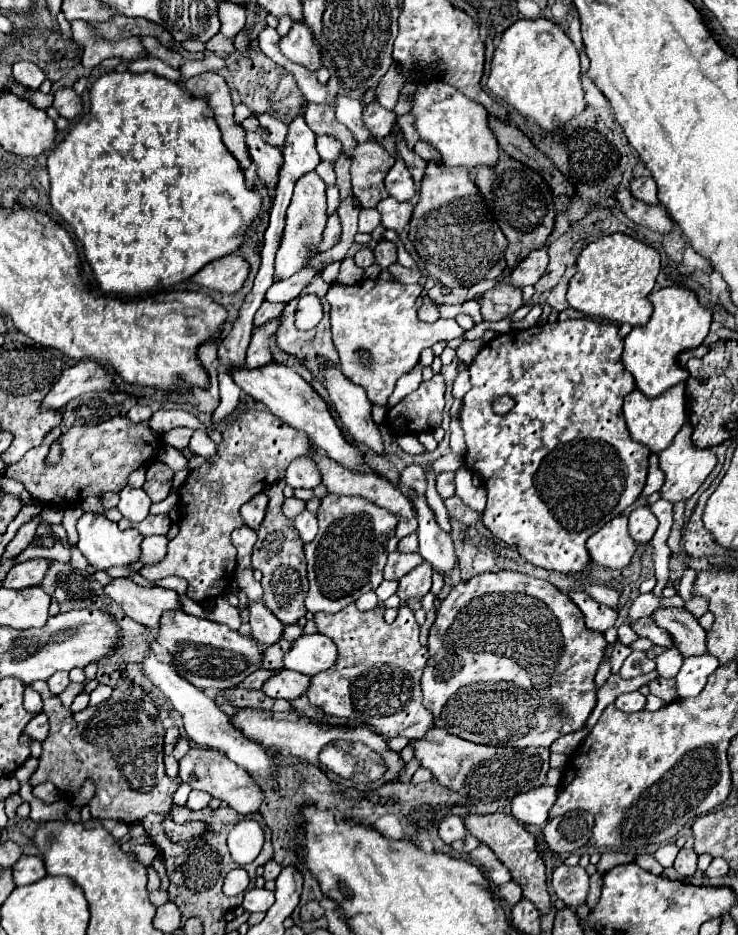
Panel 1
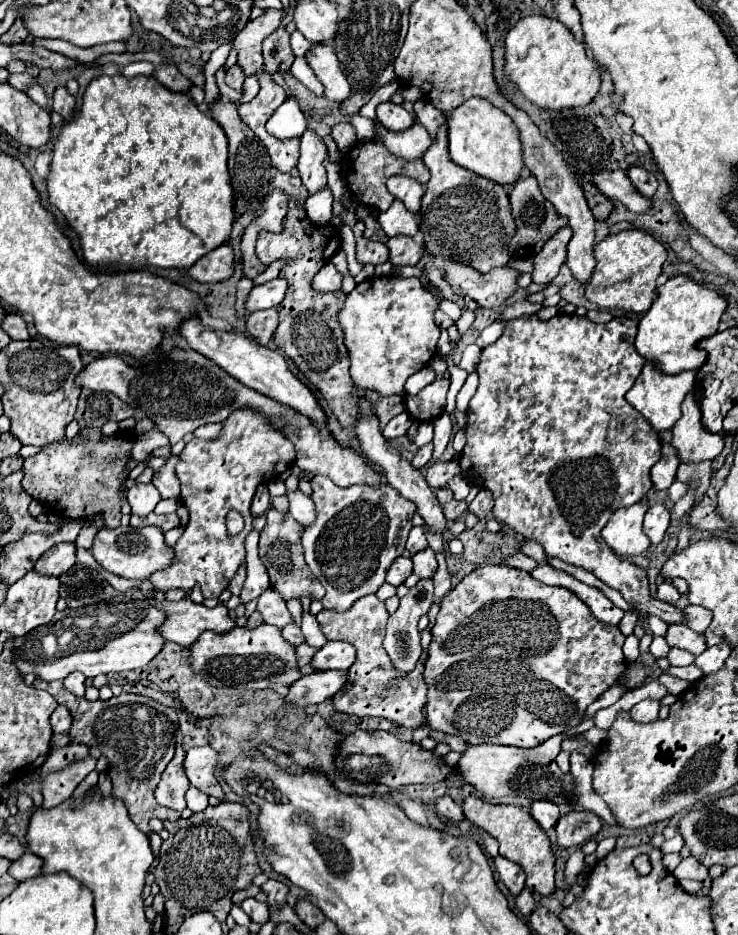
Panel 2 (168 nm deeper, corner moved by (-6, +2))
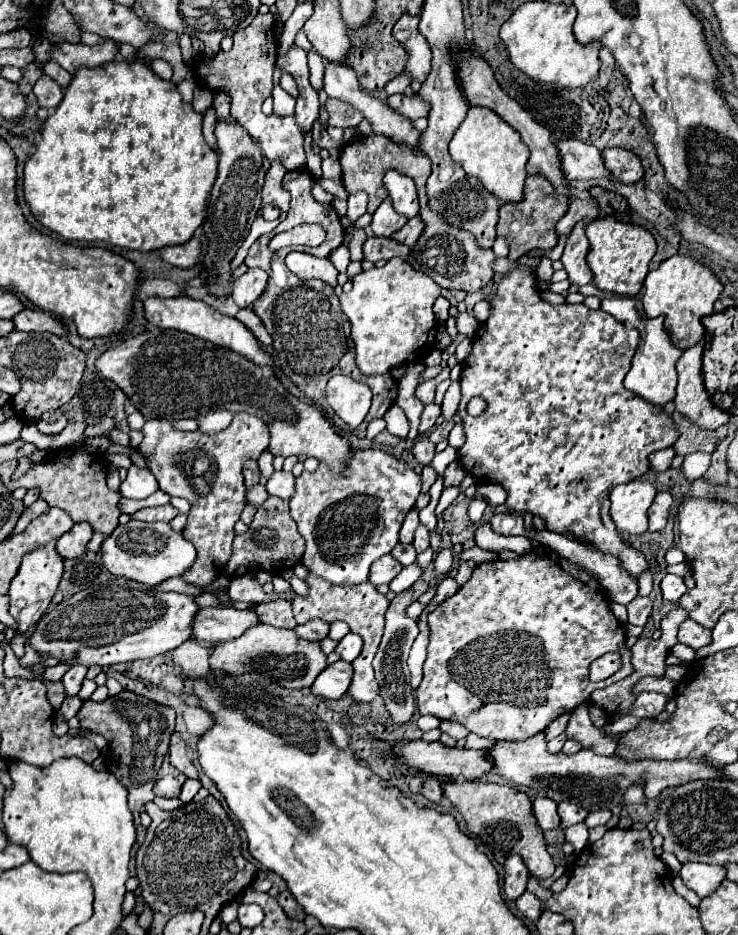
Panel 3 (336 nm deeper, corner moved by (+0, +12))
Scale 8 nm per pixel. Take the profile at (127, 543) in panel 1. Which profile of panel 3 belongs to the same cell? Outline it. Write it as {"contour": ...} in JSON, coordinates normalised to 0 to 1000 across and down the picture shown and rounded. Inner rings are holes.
{"contour":[[[176,556],[173,560],[163,560],[138,582],[138,599],[141,605],[154,616],[168,616],[184,620],[190,625],[214,627],[233,616],[247,616],[247,612],[257,610],[266,599],[266,586],[244,571],[230,565],[228,558],[187,558]]]}

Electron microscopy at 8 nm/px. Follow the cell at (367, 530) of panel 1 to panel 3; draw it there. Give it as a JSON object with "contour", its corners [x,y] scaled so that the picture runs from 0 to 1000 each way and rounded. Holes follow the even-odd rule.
{"contour":[[[518,481],[477,483],[466,507],[453,507],[436,494],[425,505],[412,503],[401,511],[401,524],[393,533],[393,550],[415,578],[409,603],[450,625],[496,622],[501,605],[539,582],[539,567],[566,528],[569,507]]]}

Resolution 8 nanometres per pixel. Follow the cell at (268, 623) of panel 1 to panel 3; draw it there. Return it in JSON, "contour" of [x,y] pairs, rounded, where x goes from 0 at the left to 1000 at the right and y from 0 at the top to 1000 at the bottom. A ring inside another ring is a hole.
{"contour":[[[420,663],[412,670],[404,670],[398,676],[415,684],[439,684],[447,676],[447,667],[439,663]]]}

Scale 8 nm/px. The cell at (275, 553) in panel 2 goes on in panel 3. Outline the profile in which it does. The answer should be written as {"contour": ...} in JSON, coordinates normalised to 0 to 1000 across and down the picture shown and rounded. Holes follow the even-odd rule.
{"contour":[[[363,530],[363,535],[350,543],[344,558],[336,563],[333,571],[320,573],[314,580],[314,597],[309,601],[309,616],[328,616],[341,610],[363,610],[371,614],[382,614],[398,603],[409,599],[412,593],[412,578],[404,569],[404,563],[398,560],[393,548],[390,548],[390,537],[374,530]]]}

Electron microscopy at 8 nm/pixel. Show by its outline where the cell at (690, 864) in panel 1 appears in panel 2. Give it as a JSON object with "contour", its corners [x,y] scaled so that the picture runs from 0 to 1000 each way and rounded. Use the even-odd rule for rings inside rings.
{"contour":[[[932,916],[932,918],[927,918],[919,926],[916,926],[916,930],[913,930],[913,937],[919,939],[919,941],[924,941],[924,939],[938,939],[938,941],[957,941],[959,939],[959,928],[946,920],[946,918],[938,918],[938,916]]]}

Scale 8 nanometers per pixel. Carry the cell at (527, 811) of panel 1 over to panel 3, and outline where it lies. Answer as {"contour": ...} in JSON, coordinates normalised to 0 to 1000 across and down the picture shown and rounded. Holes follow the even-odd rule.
{"contour":[[[726,853],[724,856],[724,873],[734,888],[753,888],[759,886],[759,873],[753,868],[753,858],[745,853]]]}

